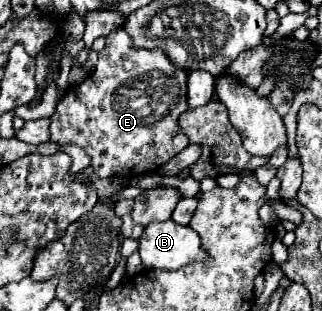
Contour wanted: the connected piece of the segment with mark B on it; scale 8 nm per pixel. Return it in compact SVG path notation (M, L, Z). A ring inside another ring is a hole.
M173 220L167 222L153 222L145 226L139 238L139 254L145 268L159 268L159 270L179 270L195 262L207 262L209 254L201 246L201 238L189 226L181 226Z

